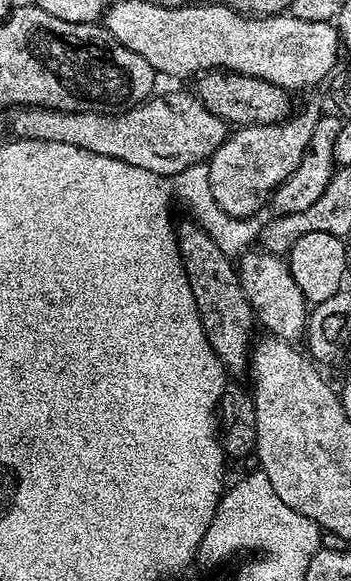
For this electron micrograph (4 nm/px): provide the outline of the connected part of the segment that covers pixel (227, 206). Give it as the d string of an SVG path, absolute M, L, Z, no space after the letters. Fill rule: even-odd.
M300 112L283 120L280 124L245 124L237 127L214 150L207 161L210 192L222 210L231 216L254 216L260 207L269 203L276 188L302 162L302 154L310 142L310 134L314 134L317 113Z

